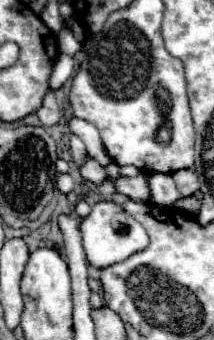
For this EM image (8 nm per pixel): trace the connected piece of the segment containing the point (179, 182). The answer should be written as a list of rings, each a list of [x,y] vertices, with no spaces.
[[[178,170],[172,176],[182,196],[194,196],[198,192],[198,176],[194,170]]]

